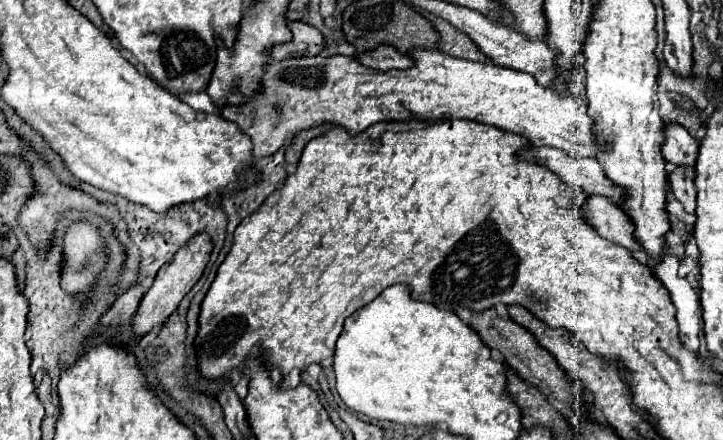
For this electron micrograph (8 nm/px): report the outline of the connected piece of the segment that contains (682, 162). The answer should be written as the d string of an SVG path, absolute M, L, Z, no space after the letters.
M664 122L662 156L666 158L666 162L672 162L676 166L694 166L698 158L698 142L680 124Z

